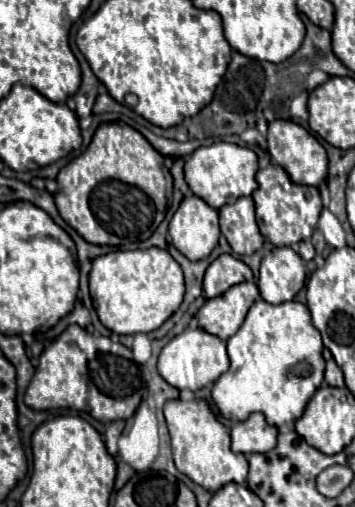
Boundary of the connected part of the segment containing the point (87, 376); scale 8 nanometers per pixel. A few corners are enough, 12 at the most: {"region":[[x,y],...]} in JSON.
{"region":[[69,325],[39,357],[31,409],[107,423],[141,403],[133,353]]}

